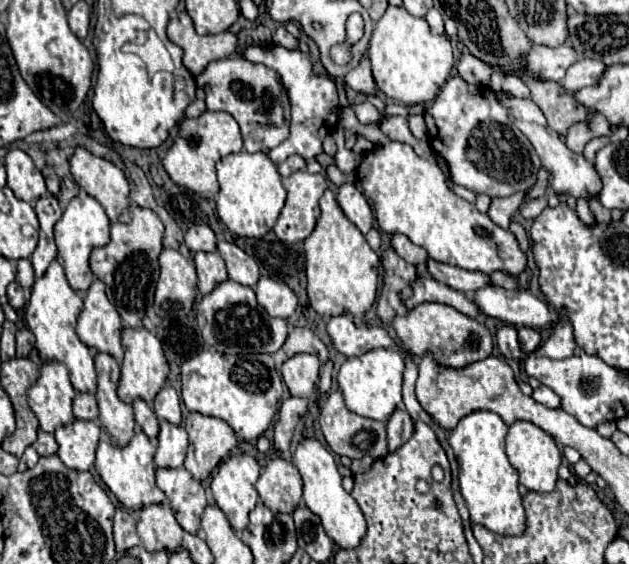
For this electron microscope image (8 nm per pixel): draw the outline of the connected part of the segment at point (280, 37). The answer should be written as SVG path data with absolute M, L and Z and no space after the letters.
M279 26L279 28L275 30L273 42L281 44L281 46L285 46L285 48L297 48L297 38L293 38L293 36L285 30L285 26Z

